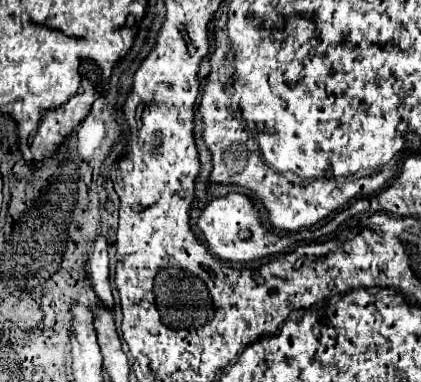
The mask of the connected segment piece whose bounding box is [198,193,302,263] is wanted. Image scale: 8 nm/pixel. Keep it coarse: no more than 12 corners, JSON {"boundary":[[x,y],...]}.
{"boundary":[[242,193],[214,199],[198,231],[222,261],[278,255],[302,239],[260,223]]}

